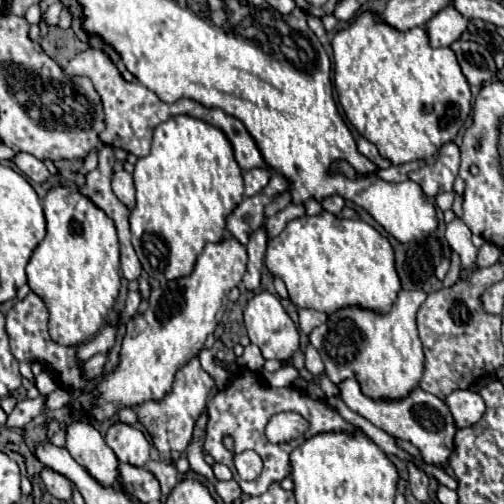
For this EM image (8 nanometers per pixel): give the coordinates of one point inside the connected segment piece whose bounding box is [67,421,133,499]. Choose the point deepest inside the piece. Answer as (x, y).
(84, 442)

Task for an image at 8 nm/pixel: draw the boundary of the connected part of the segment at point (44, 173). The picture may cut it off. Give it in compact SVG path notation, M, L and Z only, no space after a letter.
M17 153L15 165L19 167L19 171L23 175L27 175L35 183L45 183L51 177L51 173L47 171L45 163L39 161L39 159L35 159L33 155L27 155L27 153Z

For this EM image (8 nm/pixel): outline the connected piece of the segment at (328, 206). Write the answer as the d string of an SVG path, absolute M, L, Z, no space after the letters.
M333 195L321 202L324 211L337 214L345 206L345 200L339 195Z

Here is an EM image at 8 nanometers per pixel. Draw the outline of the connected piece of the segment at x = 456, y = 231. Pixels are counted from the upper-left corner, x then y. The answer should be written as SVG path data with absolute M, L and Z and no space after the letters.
M456 217L453 223L447 225L447 241L449 245L461 255L461 267L475 271L475 257L477 257L477 247L473 245L471 239L471 231L467 229L467 225L462 219Z

